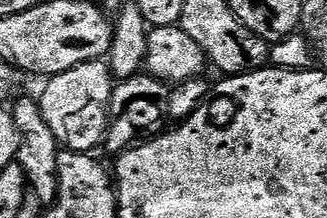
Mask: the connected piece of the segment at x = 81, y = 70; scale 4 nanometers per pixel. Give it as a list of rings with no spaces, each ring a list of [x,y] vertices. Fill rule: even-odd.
[[[104,60],[90,61],[88,64],[79,64],[59,76],[50,78],[42,95],[39,95],[39,102],[42,107],[43,118],[49,123],[50,130],[59,143],[70,152],[88,153],[94,152],[95,147],[102,144],[106,136],[109,124],[109,109],[111,102],[111,90],[113,78],[110,74],[110,66]]]

